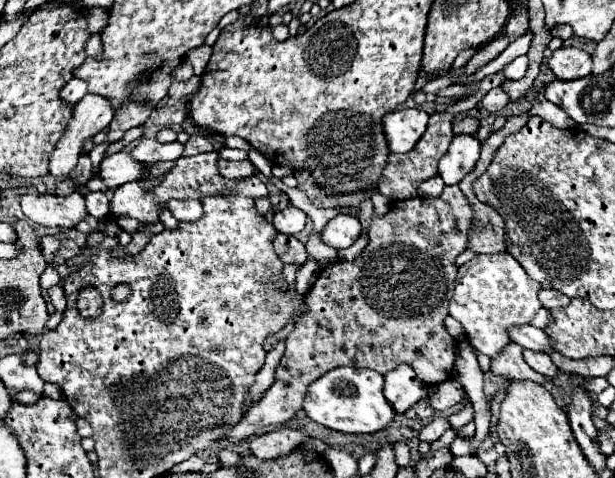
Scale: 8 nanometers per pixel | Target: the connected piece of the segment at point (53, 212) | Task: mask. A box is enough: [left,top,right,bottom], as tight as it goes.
[21,193,85,229]

